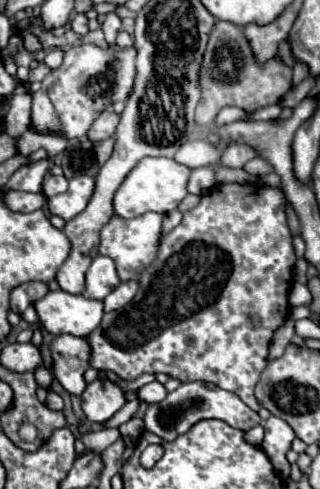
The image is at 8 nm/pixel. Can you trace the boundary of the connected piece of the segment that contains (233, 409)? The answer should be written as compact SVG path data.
M188 381L188 383L180 383L178 389L170 391L164 401L148 405L144 413L144 427L146 431L162 437L164 441L174 441L178 435L186 433L192 425L204 419L220 419L240 431L248 431L262 423L260 415L252 411L236 393L218 389L218 385L210 385L204 381Z

